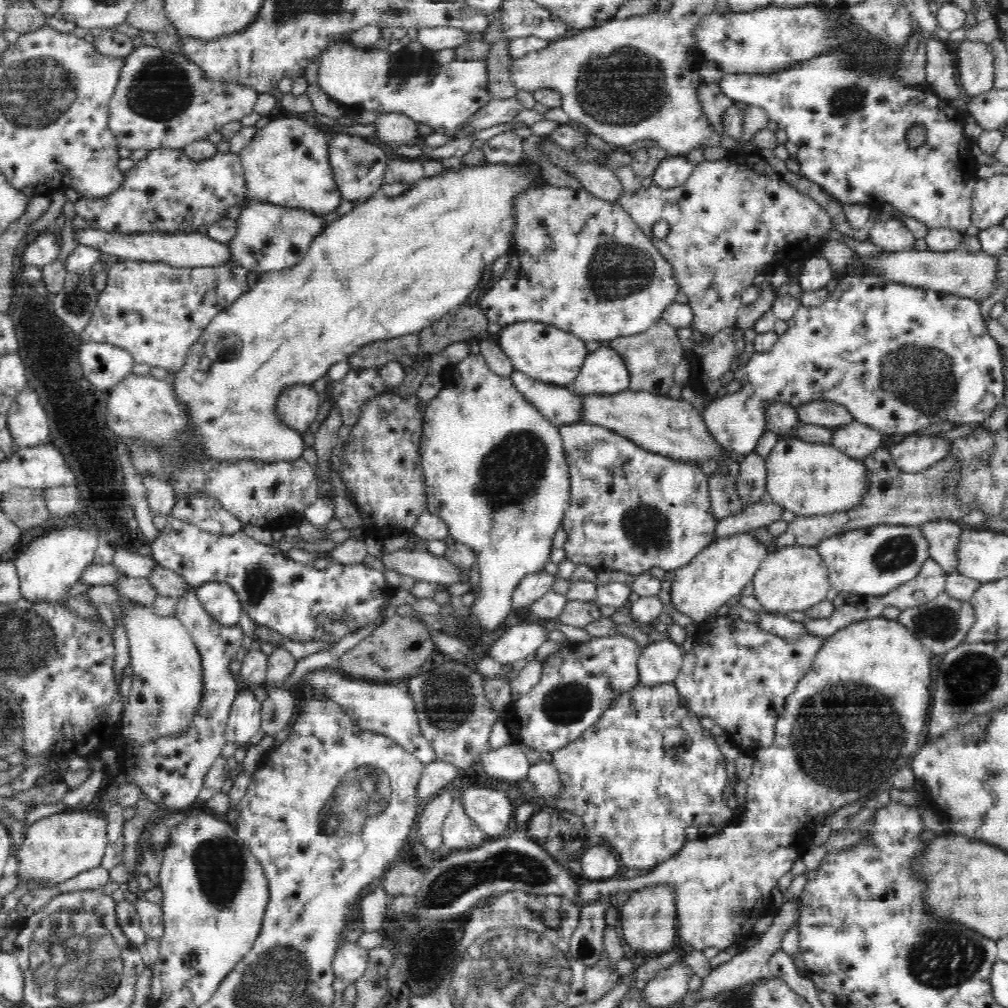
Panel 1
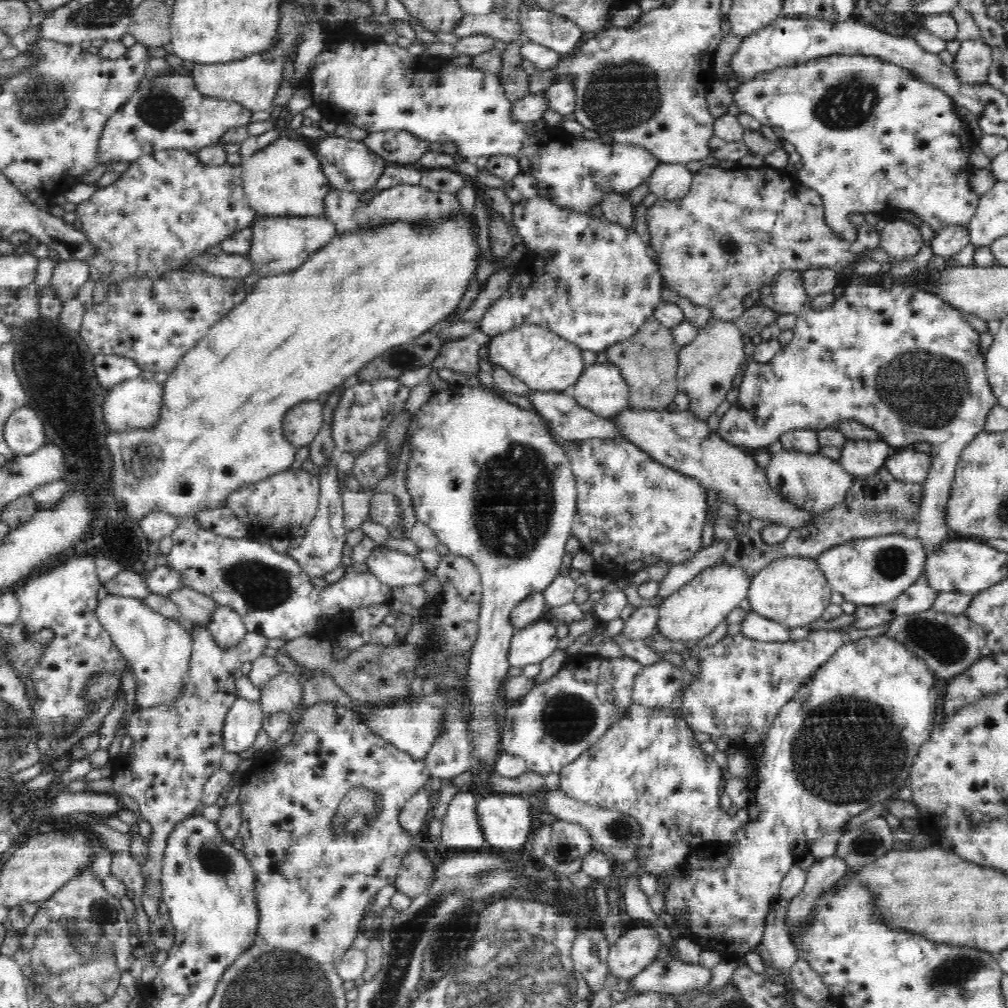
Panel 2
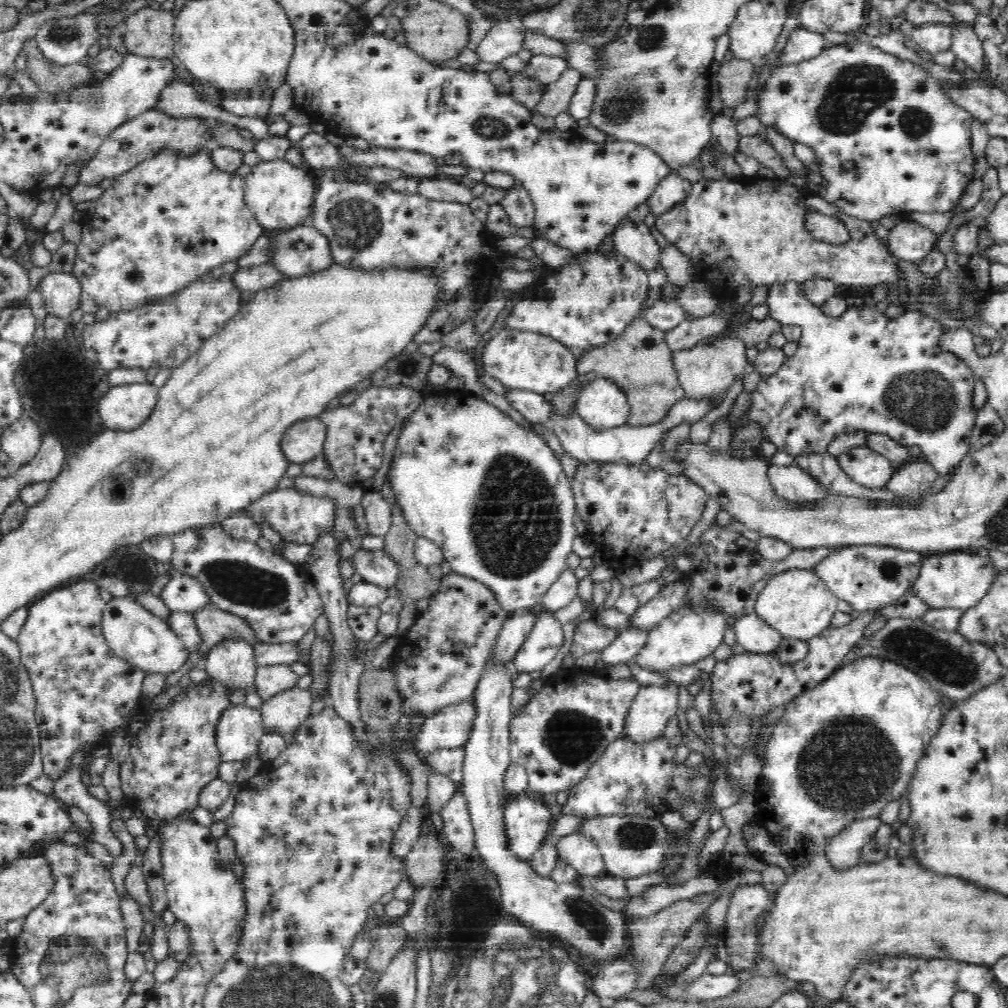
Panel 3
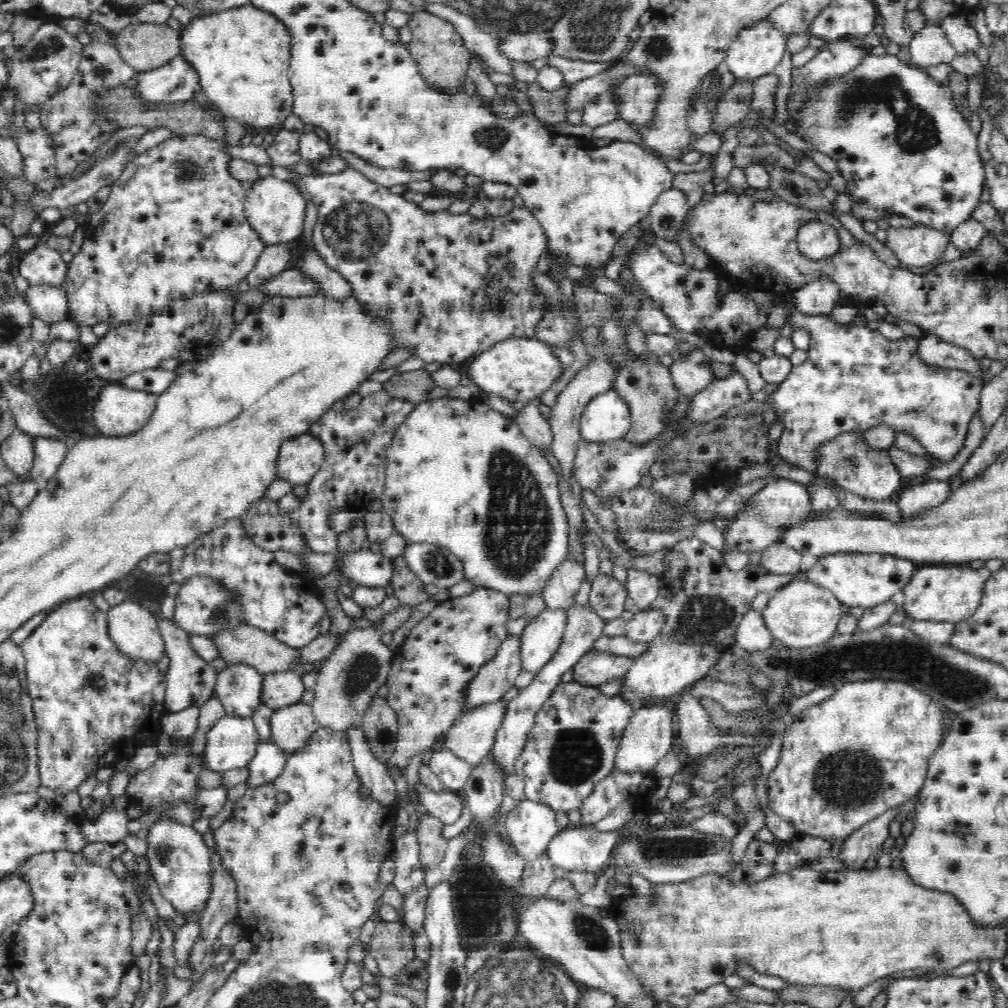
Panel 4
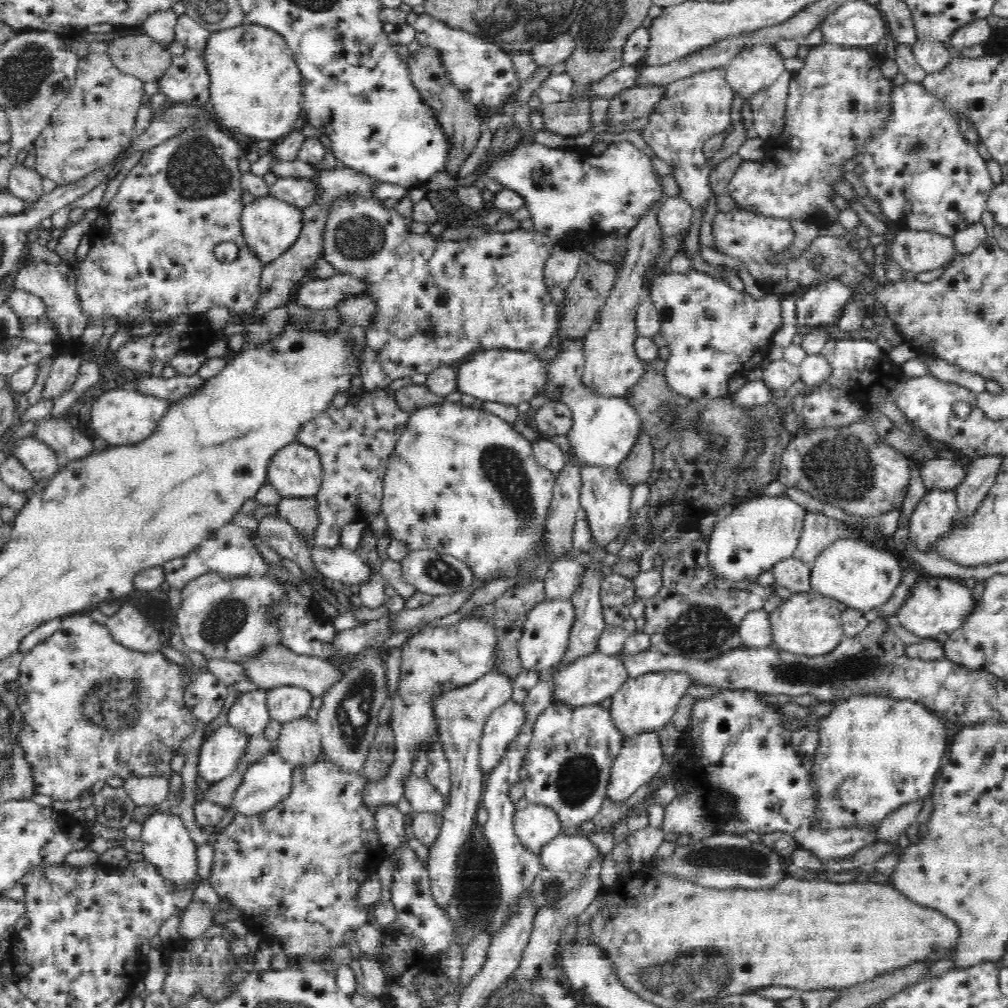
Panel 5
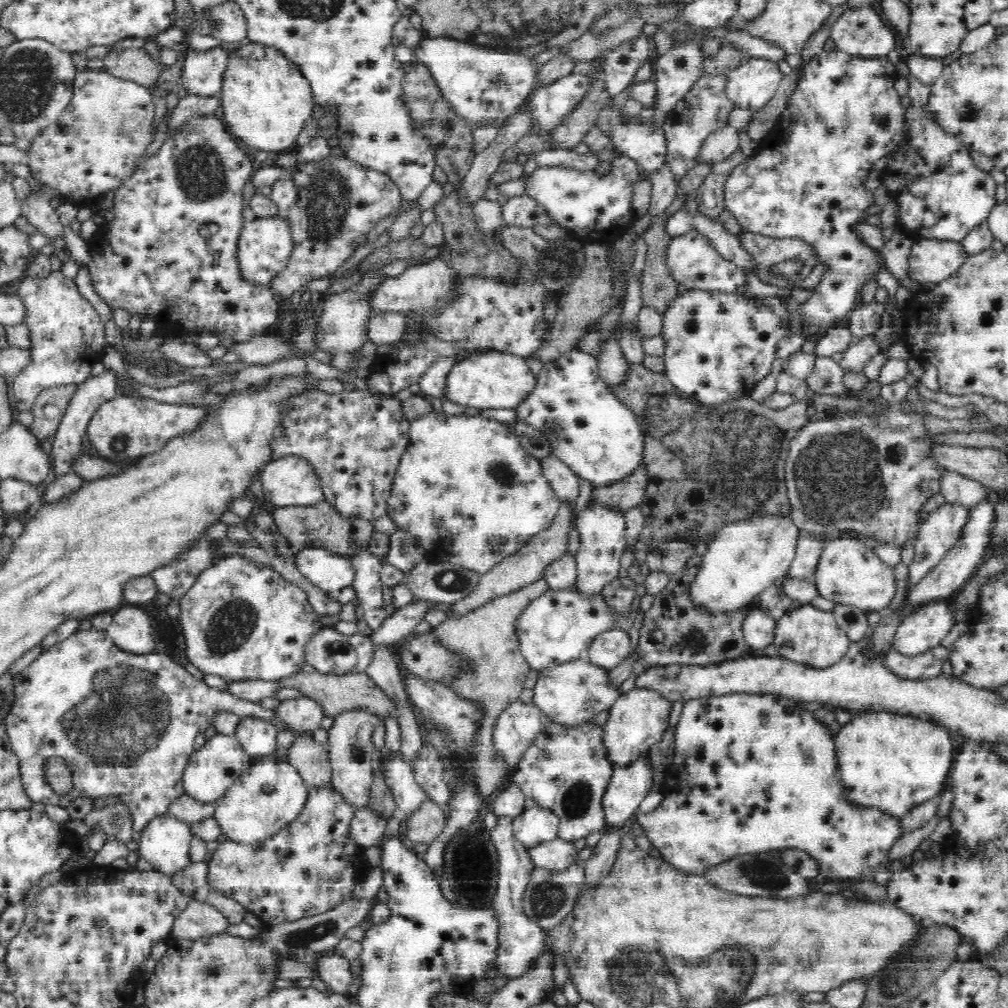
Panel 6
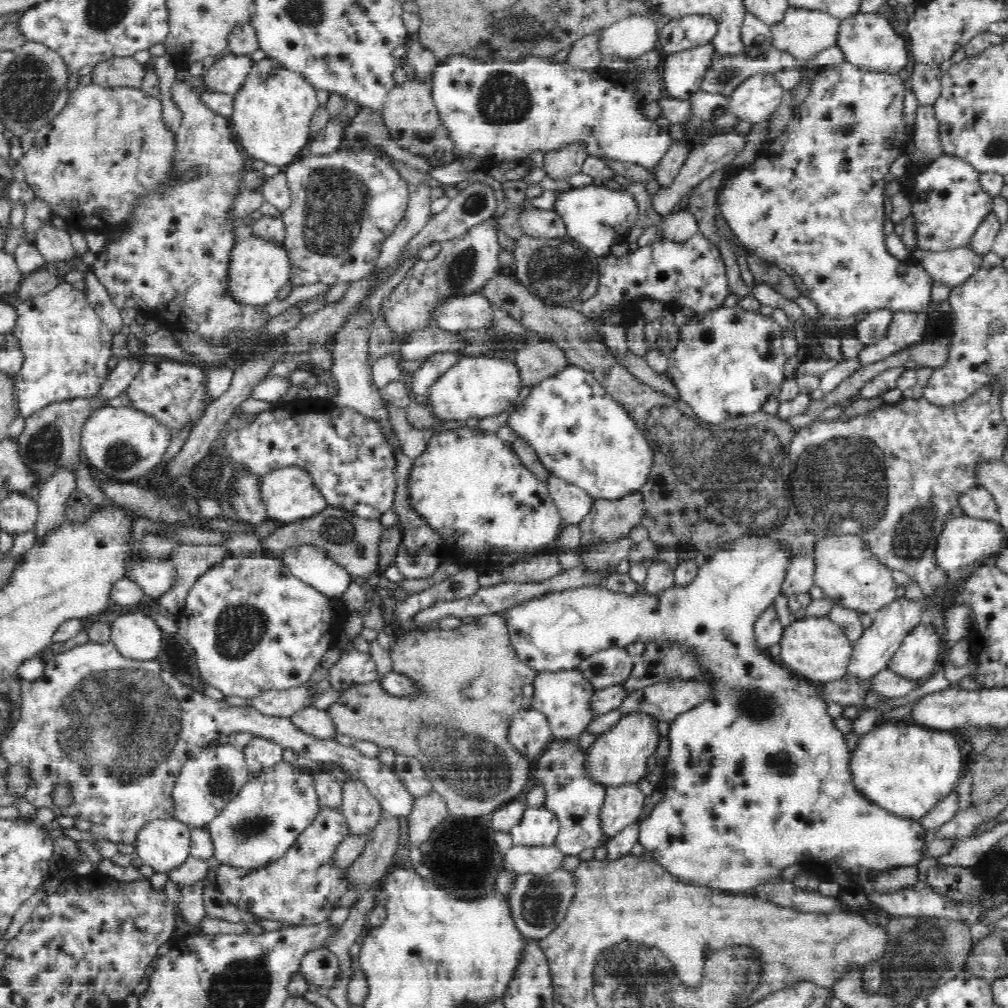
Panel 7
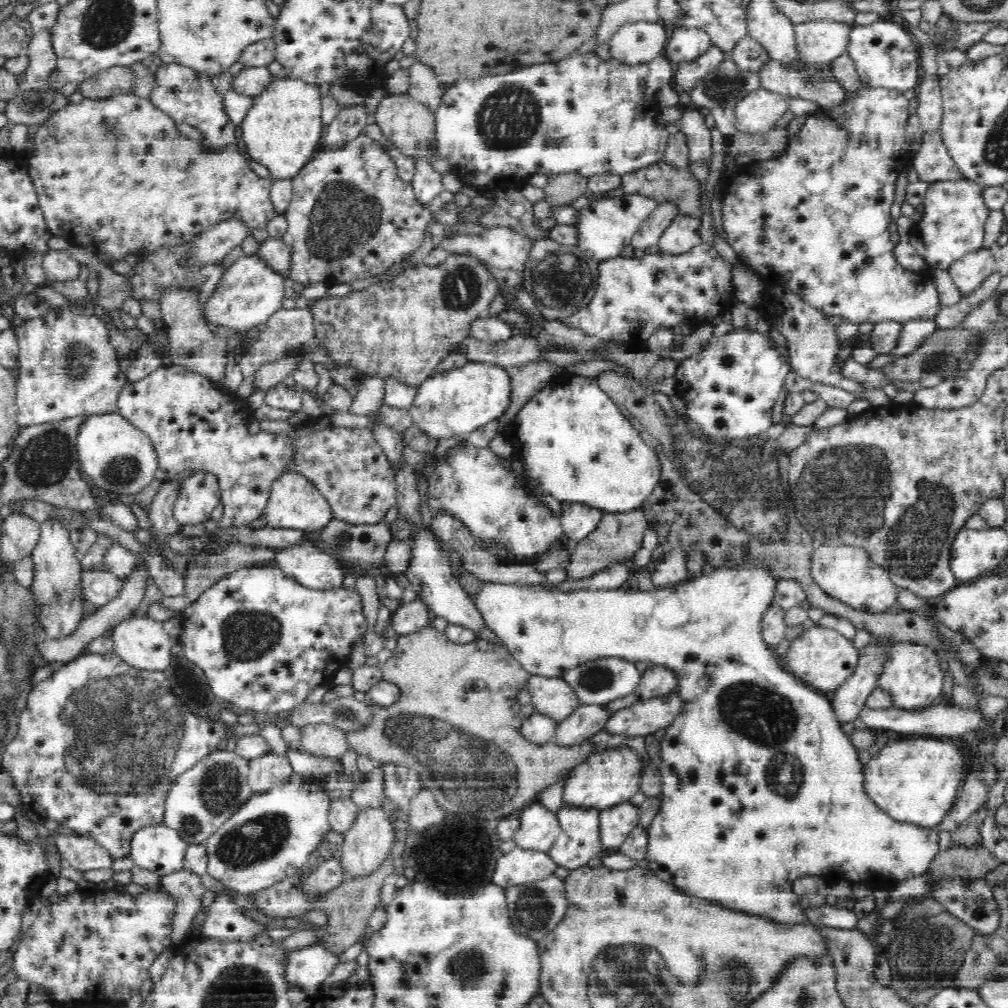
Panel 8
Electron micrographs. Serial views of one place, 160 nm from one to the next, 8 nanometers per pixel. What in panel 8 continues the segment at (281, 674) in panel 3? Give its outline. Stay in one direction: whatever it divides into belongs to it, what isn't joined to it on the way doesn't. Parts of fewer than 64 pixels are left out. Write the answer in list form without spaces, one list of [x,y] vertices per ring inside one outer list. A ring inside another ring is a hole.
[[[320,724],[301,728],[301,748],[309,756],[325,760],[341,761],[350,749],[348,738],[338,728]]]

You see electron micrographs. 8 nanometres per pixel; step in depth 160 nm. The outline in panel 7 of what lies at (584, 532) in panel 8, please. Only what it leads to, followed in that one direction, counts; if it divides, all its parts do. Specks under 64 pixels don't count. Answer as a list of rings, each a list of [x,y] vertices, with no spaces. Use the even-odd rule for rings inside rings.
[[[549,477],[547,486],[554,504],[562,517],[564,527],[579,527],[585,516],[594,508],[594,500],[584,490]]]

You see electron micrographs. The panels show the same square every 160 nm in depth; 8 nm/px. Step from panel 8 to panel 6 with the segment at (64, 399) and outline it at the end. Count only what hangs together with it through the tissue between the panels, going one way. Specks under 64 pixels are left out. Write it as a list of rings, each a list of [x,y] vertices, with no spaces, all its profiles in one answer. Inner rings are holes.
[[[53,273],[46,280],[21,281],[18,292],[19,301],[26,310],[23,325],[27,327],[30,337],[30,362],[17,375],[14,376],[12,392],[16,399],[16,408],[21,412],[31,410],[32,405],[46,390],[56,390],[62,386],[72,386],[81,389],[93,377],[92,366],[102,363],[104,350],[106,350],[106,326],[98,312],[78,291],[74,281],[65,278],[62,273]]]

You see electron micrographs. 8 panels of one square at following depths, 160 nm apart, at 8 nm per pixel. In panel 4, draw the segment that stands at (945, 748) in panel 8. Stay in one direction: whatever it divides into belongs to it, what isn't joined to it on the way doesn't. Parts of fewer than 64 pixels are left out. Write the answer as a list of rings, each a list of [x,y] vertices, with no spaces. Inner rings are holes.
[[[866,681],[853,682],[842,685],[831,697],[824,702],[804,709],[795,718],[795,722],[785,731],[782,746],[780,765],[777,765],[770,774],[767,784],[769,786],[769,807],[786,822],[790,822],[800,833],[800,836],[820,837],[826,840],[834,838],[847,838],[855,830],[860,830],[865,824],[877,816],[899,807],[902,803],[916,798],[922,792],[927,778],[930,761],[942,746],[944,738],[944,724],[942,722],[943,710],[930,700],[926,694],[914,689],[912,685],[894,681]]]

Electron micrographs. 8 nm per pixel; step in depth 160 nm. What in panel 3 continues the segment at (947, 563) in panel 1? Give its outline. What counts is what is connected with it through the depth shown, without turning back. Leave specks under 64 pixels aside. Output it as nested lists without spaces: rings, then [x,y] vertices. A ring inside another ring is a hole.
[[[794,282],[771,286],[765,303],[769,307],[768,316],[773,320],[783,326],[802,328],[796,354],[786,357],[774,376],[763,377],[753,392],[749,422],[761,423],[762,435],[767,436],[778,451],[794,458],[826,456],[829,446],[841,434],[866,430],[887,434],[904,446],[918,446],[927,456],[926,463],[940,474],[948,474],[967,455],[976,416],[972,406],[975,380],[968,366],[938,349],[936,342],[943,332],[941,324],[912,311],[891,321],[867,306],[862,310],[850,308],[841,318],[829,318],[806,300],[801,286]]]

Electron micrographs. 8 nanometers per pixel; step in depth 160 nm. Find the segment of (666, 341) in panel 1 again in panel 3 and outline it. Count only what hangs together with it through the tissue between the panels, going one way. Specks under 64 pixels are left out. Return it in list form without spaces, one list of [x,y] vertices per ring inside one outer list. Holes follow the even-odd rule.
[[[640,316],[634,318],[614,340],[590,348],[575,358],[578,374],[592,372],[598,379],[606,379],[623,391],[631,412],[627,425],[632,429],[660,422],[674,405],[686,397],[672,363],[672,352],[664,343],[664,336],[664,332],[650,326]]]

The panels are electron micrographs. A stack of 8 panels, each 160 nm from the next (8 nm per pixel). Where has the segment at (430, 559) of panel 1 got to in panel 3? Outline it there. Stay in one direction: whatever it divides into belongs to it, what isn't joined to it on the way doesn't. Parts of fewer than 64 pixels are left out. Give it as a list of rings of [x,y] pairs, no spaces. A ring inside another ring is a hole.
[[[362,548],[352,556],[351,561],[354,572],[360,576],[362,581],[371,585],[387,589],[395,586],[399,578],[398,565],[383,550],[371,551]]]

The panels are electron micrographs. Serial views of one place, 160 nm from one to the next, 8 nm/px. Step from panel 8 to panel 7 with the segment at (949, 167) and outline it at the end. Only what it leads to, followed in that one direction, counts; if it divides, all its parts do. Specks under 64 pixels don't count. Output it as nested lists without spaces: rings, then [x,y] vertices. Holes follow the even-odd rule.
[[[918,106],[915,121],[914,151],[910,156],[910,162],[918,169],[926,168],[945,154],[940,133],[939,122],[935,117],[935,109],[932,107]]]

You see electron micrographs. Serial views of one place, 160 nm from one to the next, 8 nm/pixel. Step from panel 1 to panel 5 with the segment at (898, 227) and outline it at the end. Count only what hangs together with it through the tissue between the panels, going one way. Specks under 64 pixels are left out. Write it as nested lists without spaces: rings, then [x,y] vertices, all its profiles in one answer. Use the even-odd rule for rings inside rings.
[[[899,231],[891,246],[893,259],[905,272],[916,275],[944,268],[957,257],[953,237],[938,233]]]

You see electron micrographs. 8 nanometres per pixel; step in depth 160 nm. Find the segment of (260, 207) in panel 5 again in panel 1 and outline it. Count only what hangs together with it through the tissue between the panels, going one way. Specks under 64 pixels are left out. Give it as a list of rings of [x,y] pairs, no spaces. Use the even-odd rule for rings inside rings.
[[[270,115],[270,123],[260,129],[255,139],[239,152],[250,201],[284,209],[300,209],[325,215],[344,199],[328,163],[328,135],[316,128],[311,115],[304,120]]]

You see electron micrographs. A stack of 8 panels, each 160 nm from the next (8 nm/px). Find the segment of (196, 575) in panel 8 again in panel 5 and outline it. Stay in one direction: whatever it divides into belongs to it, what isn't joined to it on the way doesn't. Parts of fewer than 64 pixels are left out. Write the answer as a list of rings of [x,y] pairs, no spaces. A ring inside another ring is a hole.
[[[317,497],[283,498],[276,505],[276,515],[286,519],[296,530],[299,538],[312,545],[320,528],[320,513]]]

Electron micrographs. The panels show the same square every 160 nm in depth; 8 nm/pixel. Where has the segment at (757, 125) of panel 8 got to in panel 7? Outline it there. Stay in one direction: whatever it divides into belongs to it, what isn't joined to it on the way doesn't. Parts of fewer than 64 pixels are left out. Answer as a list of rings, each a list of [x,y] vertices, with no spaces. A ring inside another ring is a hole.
[[[757,74],[740,84],[729,98],[728,111],[737,120],[758,124],[769,120],[785,100],[785,90],[771,74]]]

